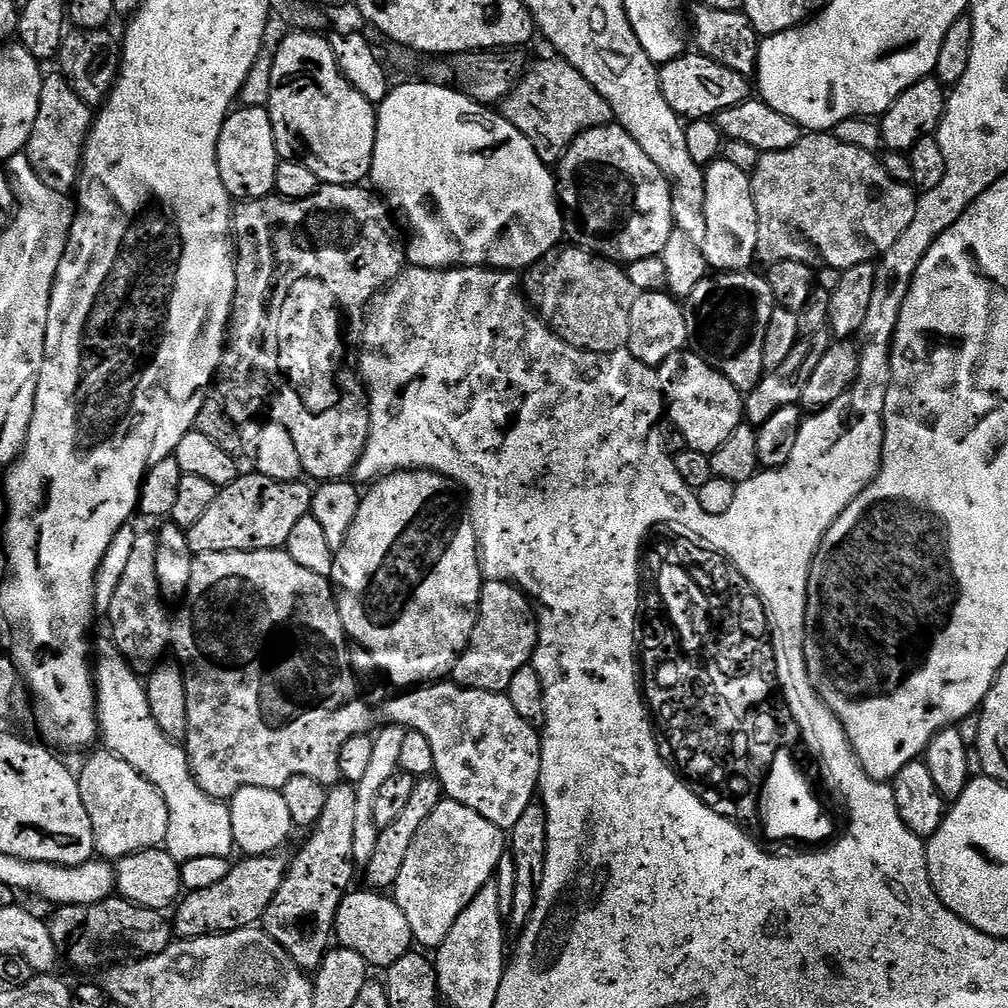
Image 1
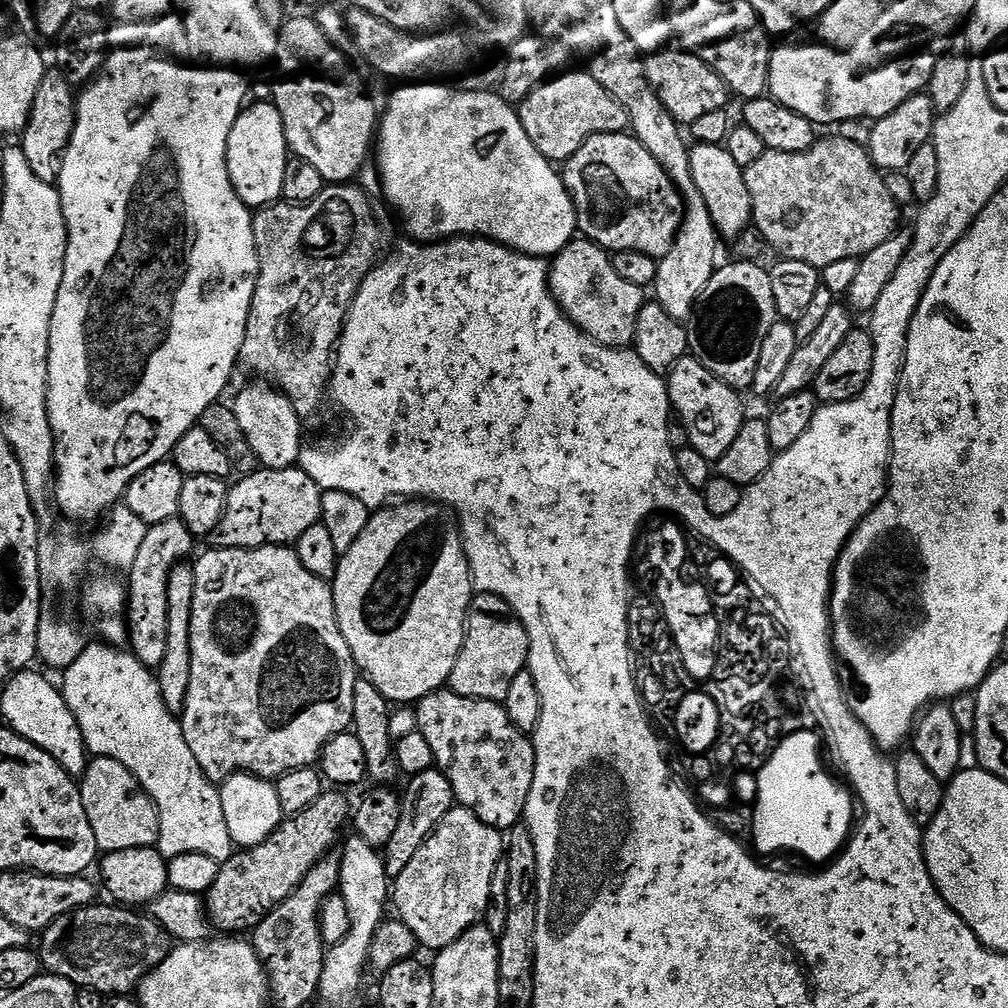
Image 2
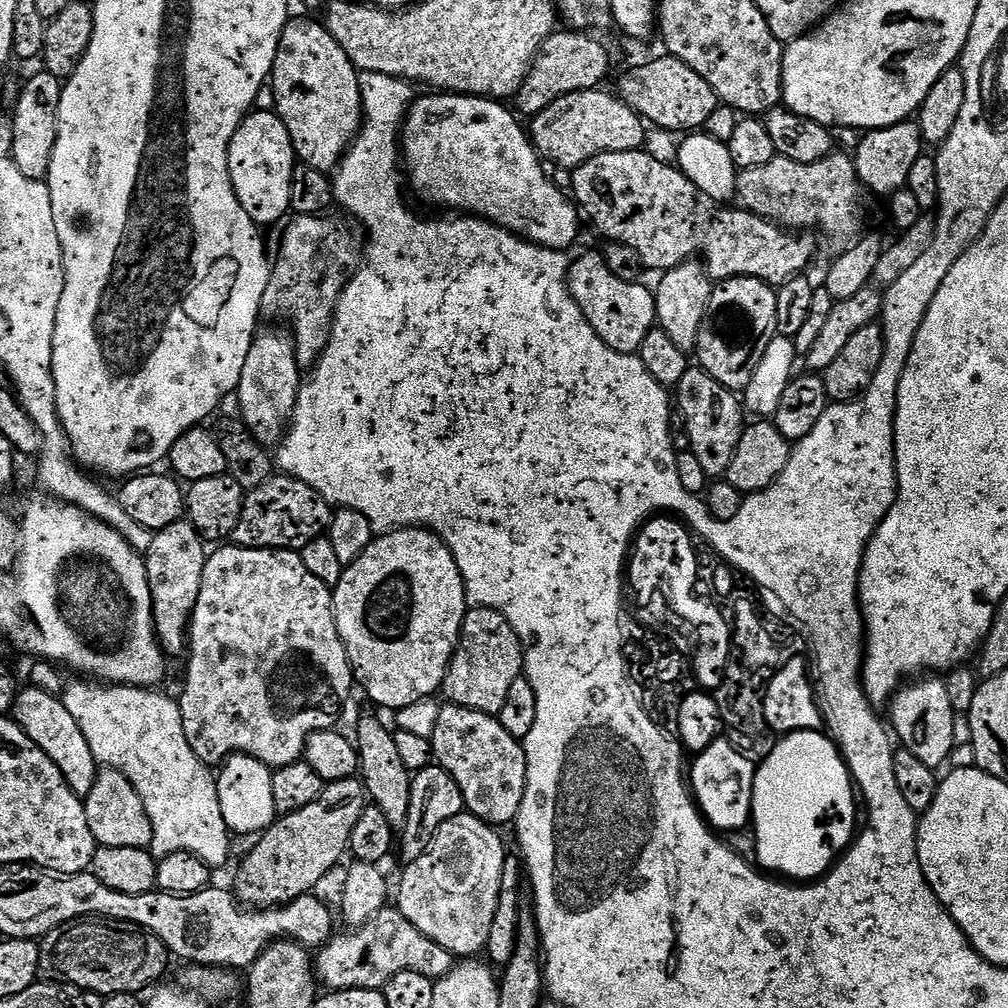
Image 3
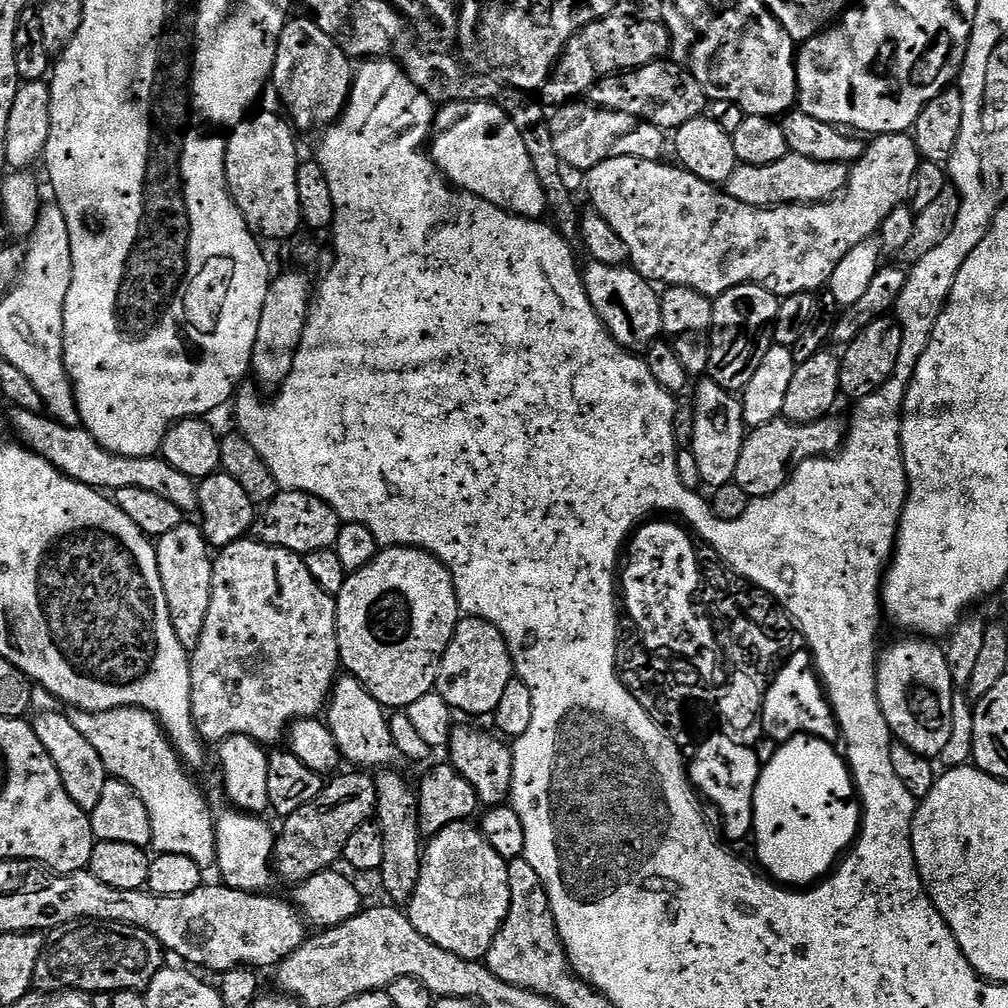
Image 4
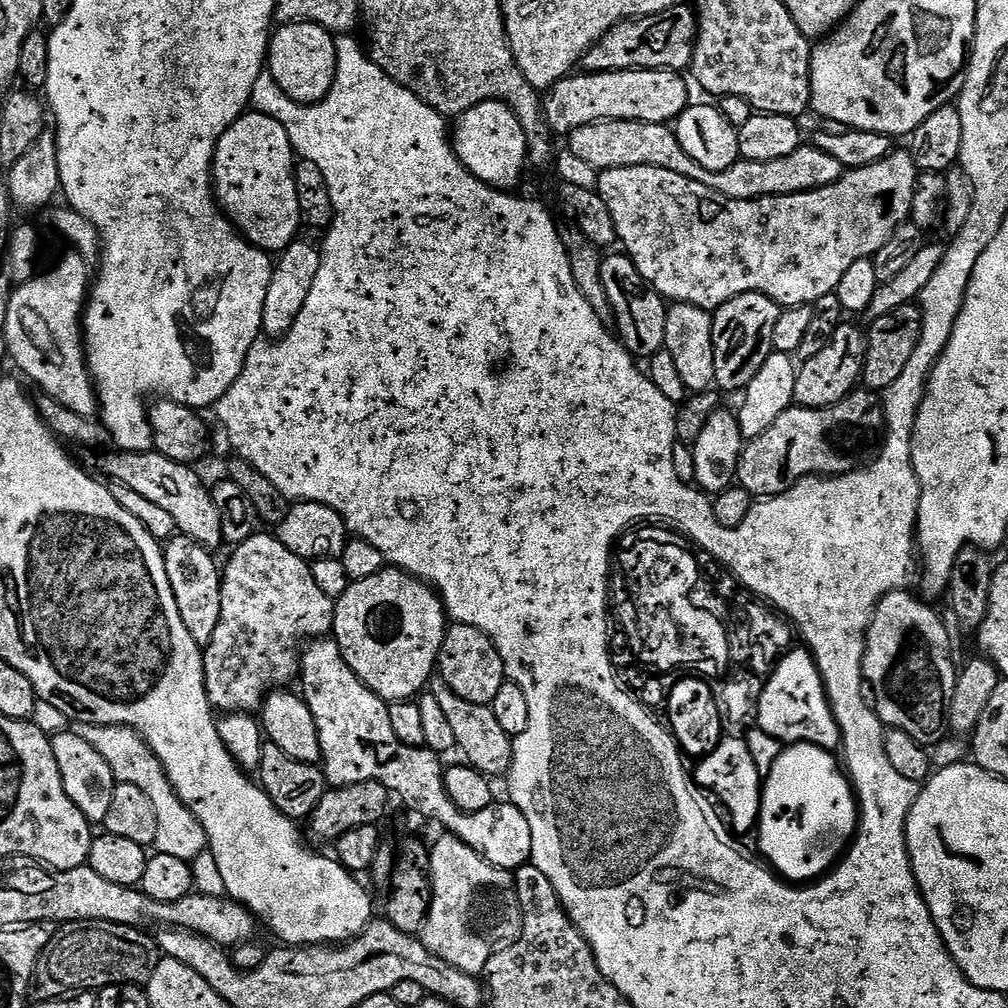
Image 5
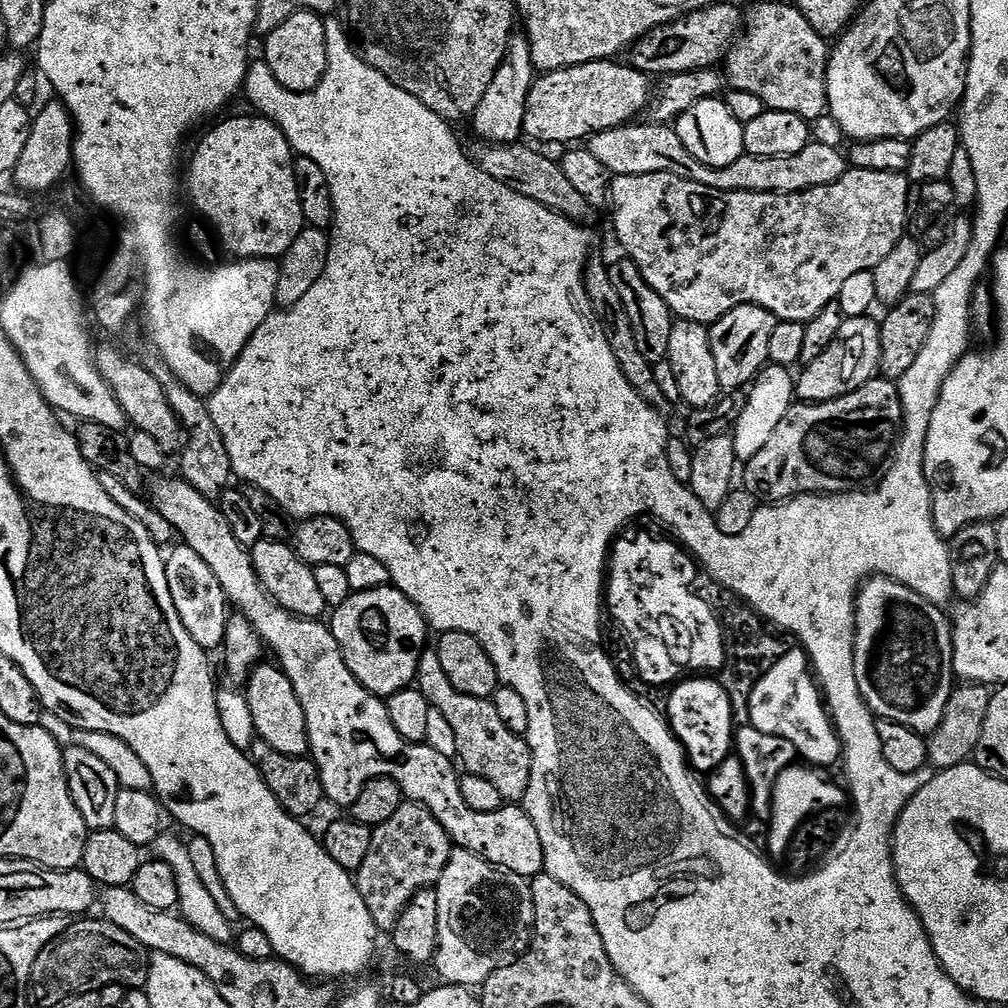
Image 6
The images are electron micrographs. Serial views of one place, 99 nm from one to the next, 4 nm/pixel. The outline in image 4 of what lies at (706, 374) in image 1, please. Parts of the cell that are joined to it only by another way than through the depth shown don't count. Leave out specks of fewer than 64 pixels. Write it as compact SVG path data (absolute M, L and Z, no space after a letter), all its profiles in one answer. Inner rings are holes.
M704 378L697 384L700 385L696 388L696 400L694 399L696 413L690 451L698 462L703 483L715 490L735 481L738 454L742 454L746 435L744 405L733 393L722 390L722 386L718 386L713 380Z

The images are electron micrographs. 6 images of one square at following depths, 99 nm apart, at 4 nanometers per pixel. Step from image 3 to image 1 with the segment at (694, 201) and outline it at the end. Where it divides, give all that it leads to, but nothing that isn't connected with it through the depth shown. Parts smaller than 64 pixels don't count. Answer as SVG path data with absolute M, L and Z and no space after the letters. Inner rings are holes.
M613 122L581 132L558 161L558 195L564 213L564 234L575 247L613 262L650 258L663 253L672 229L672 188L668 179L650 162L646 150Z

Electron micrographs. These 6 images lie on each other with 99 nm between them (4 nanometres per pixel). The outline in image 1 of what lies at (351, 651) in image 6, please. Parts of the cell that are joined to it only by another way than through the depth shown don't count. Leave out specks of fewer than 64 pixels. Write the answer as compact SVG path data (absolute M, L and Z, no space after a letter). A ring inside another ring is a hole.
M427 470L391 472L388 476L381 476L369 488L372 489L361 495L354 526L350 526L350 534L346 534L346 542L339 552L335 553L332 561L330 580L336 587L336 605L340 611L340 621L345 633L357 645L364 647L374 656L377 669L383 674L385 672L389 682L397 684L397 689L411 690L417 686L427 685L429 682L443 681L451 673L452 667L456 665L458 658L470 642L470 634L476 625L476 614L480 607L480 587L485 582L480 570L480 547L476 541L472 519L468 516L468 505L462 495L462 489L455 480Z

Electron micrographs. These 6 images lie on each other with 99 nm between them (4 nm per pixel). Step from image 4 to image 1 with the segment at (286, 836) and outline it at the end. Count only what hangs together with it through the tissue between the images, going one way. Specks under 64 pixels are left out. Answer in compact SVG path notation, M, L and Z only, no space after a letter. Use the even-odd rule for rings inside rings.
M280 854L249 856L229 867L226 878L206 890L185 891L175 905L174 932L179 939L193 940L203 936L221 936L243 928L255 928L263 921L278 886L288 873L289 861Z

